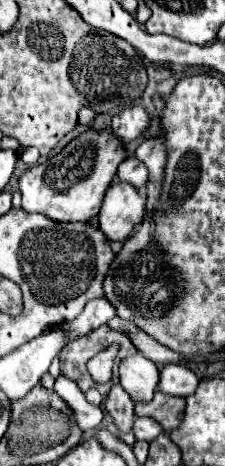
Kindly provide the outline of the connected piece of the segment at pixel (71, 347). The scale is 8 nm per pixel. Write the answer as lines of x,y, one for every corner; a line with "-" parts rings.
102,325
98,329
94,329
92,333
68,343
62,353
60,353
60,361
62,361
62,375
66,375
68,379
76,381
80,391
86,393
88,389
92,389
96,383
92,381
92,377
86,373
86,361
92,359
94,355
98,355
100,351
104,351
110,345
120,345
120,350
116,356
113,366
113,377
108,382
108,385
98,385
98,391
106,397
110,387
119,383
119,364
124,357
134,355
136,347
132,345
132,341
120,333
110,329
108,325

